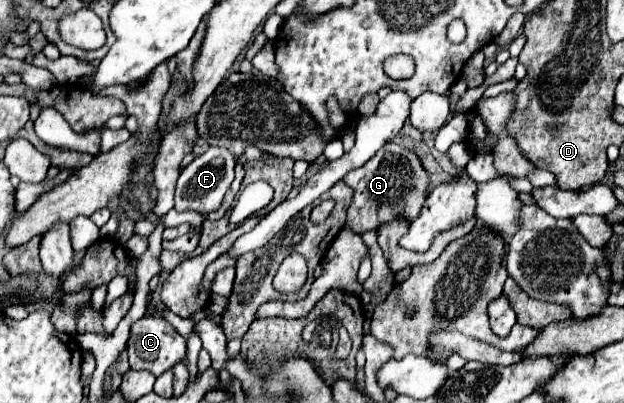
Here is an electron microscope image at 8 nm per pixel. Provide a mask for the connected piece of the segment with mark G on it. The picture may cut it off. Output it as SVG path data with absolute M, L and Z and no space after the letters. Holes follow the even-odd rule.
M394 142L384 146L384 150L378 150L364 166L348 172L344 176L344 182L354 188L354 200L348 208L346 226L356 234L362 234L366 230L378 230L378 226L390 222L390 216L396 210L402 212L402 216L408 220L416 218L416 214L420 214L424 198L428 196L428 172L422 168L418 156ZM398 166L402 166L402 172L398 172Z

